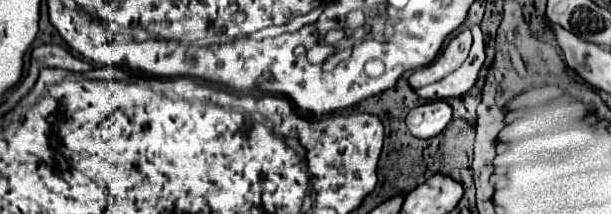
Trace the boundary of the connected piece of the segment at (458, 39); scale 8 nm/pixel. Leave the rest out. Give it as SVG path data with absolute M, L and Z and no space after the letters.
M461 30L443 48L443 52L439 54L439 58L433 64L429 64L427 68L421 68L409 76L409 84L417 90L417 88L423 88L427 84L433 84L433 82L445 78L447 74L455 72L467 60L469 48L471 48L471 30Z

